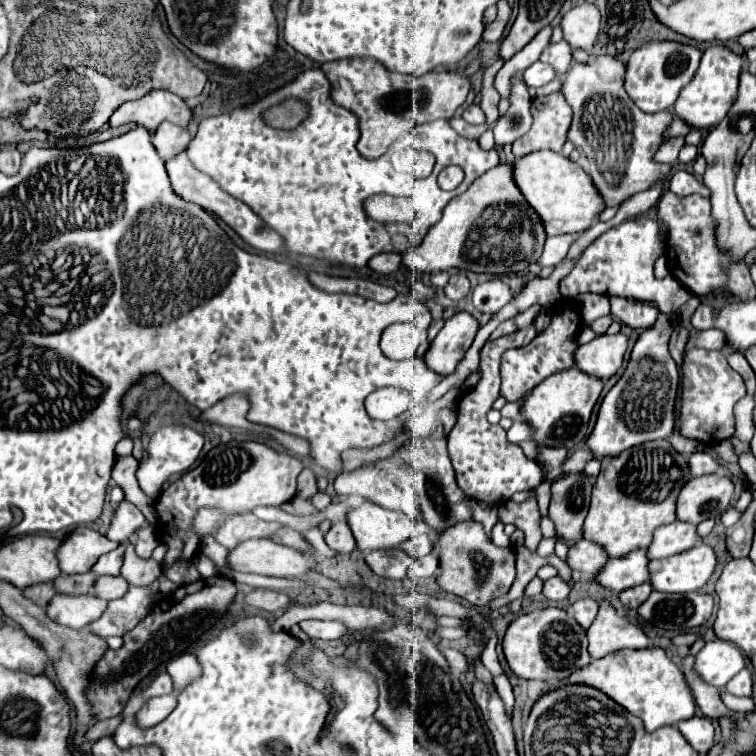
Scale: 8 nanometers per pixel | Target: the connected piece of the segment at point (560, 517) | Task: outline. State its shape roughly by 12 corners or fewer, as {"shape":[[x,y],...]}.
{"shape":[[591,480],[551,484],[549,518],[567,544],[583,540]]}

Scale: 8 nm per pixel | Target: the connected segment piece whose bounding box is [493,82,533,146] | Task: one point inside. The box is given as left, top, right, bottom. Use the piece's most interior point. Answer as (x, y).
(518, 120)

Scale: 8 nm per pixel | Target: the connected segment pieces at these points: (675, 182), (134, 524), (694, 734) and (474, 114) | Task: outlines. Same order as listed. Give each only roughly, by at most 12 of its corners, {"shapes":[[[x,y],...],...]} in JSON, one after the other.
{"shapes":[[[677,170],[669,190],[677,196],[700,194],[710,198],[710,190],[689,174]],[[123,500],[113,512],[105,536],[129,540],[143,526],[145,516]],[[695,714],[677,728],[699,754],[715,744],[715,726]],[[477,106],[463,112],[463,120],[469,124],[485,124],[485,114]]]}

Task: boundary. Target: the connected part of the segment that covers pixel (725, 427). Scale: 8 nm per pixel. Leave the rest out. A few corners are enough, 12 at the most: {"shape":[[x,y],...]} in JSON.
{"shape":[[725,352],[681,366],[679,432],[707,446],[735,432],[743,378]]}

